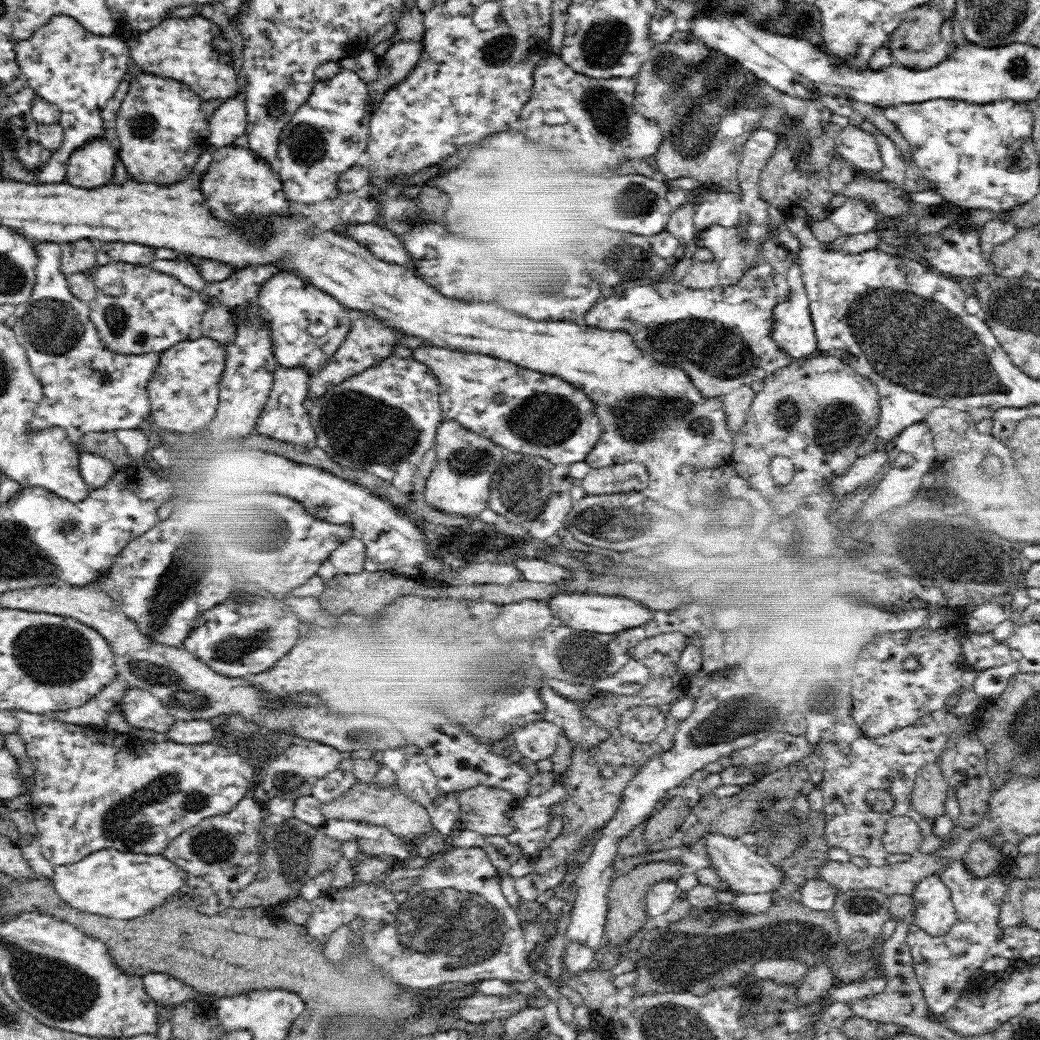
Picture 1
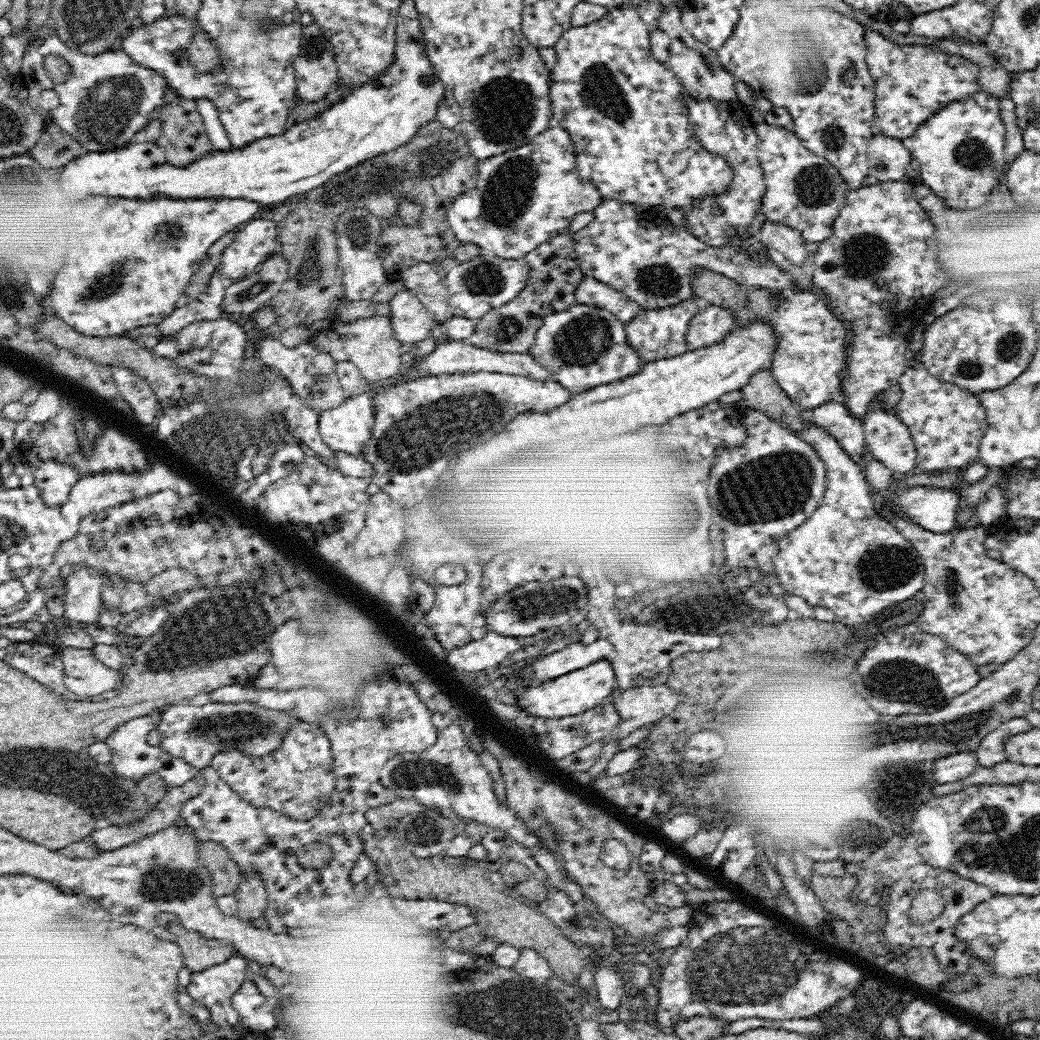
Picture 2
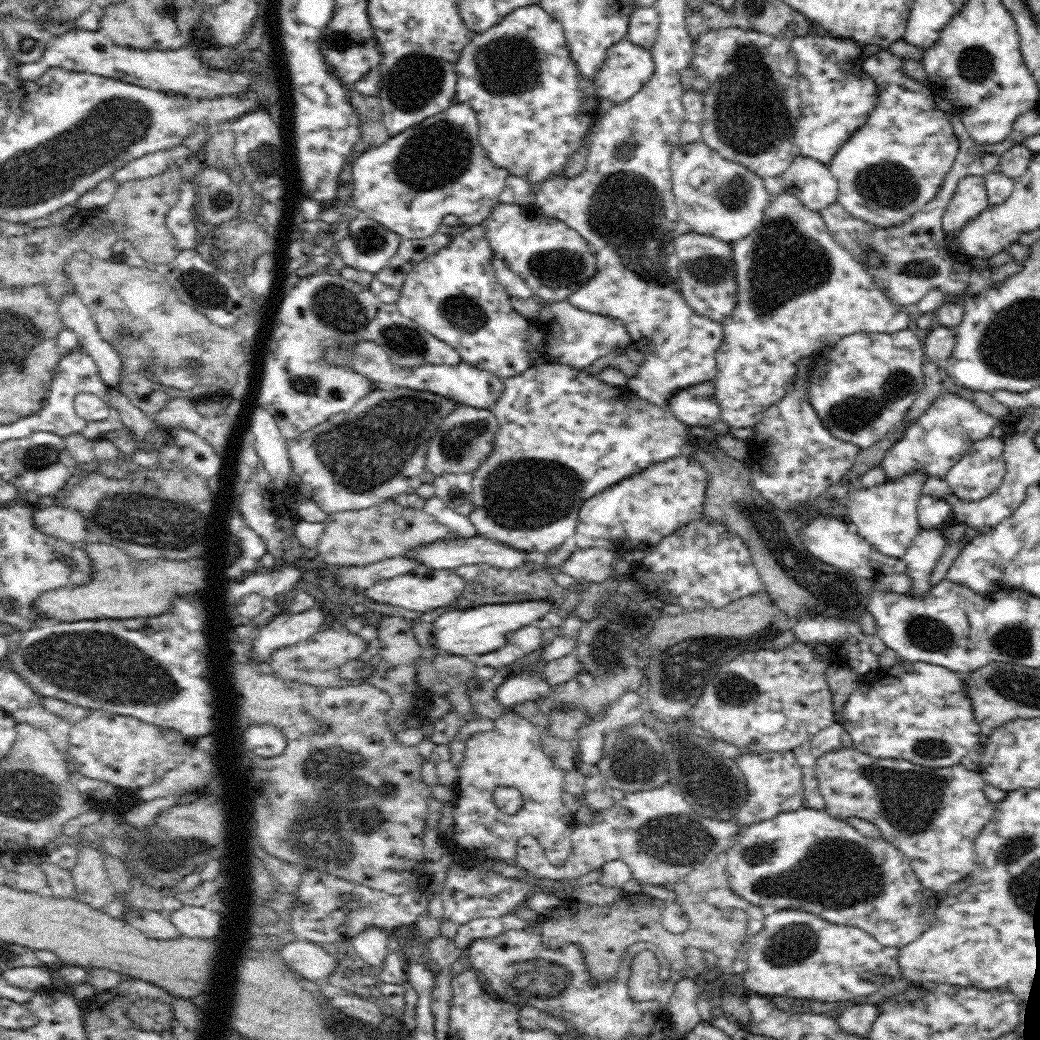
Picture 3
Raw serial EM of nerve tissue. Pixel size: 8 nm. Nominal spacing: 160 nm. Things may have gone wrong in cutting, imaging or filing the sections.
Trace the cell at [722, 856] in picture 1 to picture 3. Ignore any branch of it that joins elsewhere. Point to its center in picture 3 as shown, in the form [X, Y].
[201, 923]

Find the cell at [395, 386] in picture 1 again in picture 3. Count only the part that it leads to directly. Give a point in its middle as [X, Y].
[634, 514]

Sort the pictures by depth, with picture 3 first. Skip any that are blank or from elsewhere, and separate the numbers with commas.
3, 2, 1

